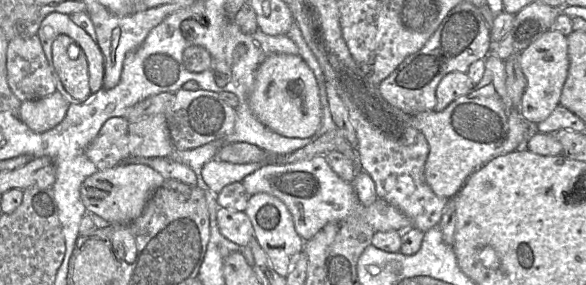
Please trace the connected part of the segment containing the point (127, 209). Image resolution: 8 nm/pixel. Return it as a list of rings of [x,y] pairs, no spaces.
[[[118,164],[110,169],[98,170],[83,181],[80,187],[82,202],[89,214],[96,214],[109,225],[114,225],[112,244],[119,259],[127,263],[135,261],[137,247],[128,225],[140,216],[149,197],[164,181],[160,173],[142,164]]]

